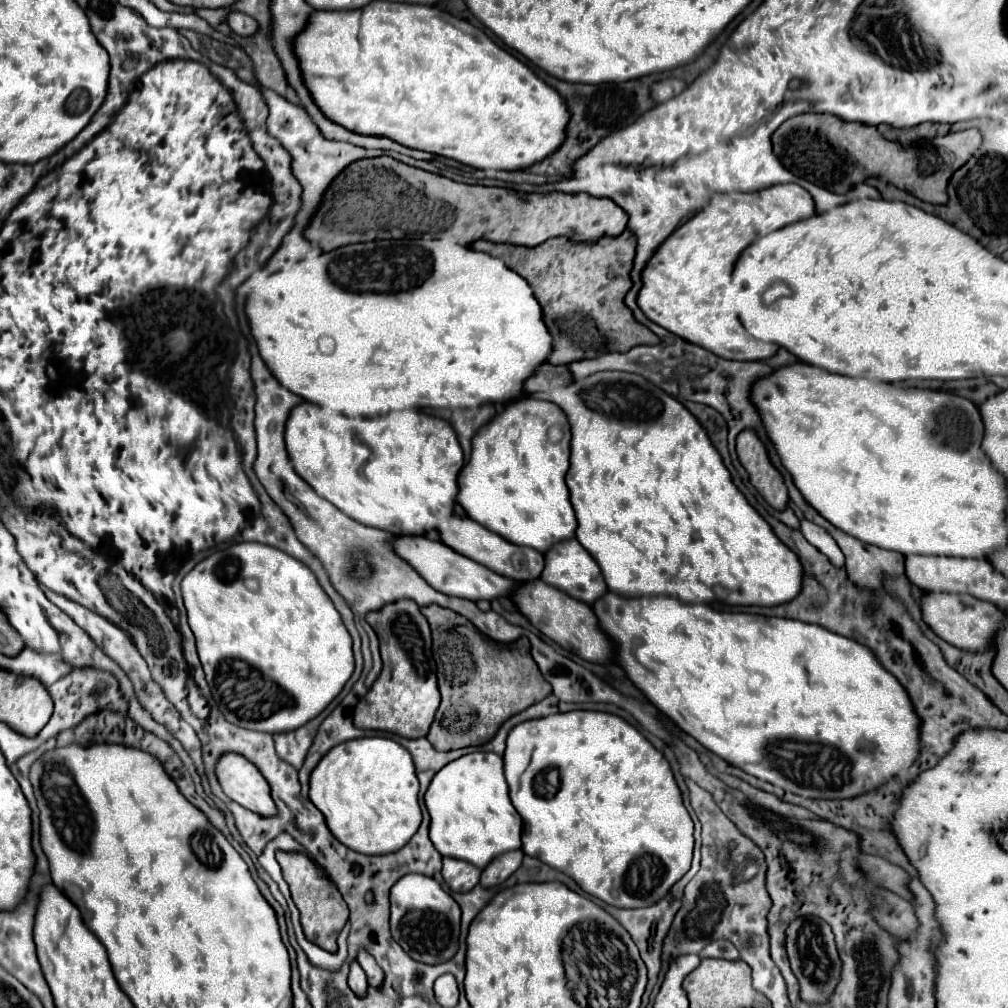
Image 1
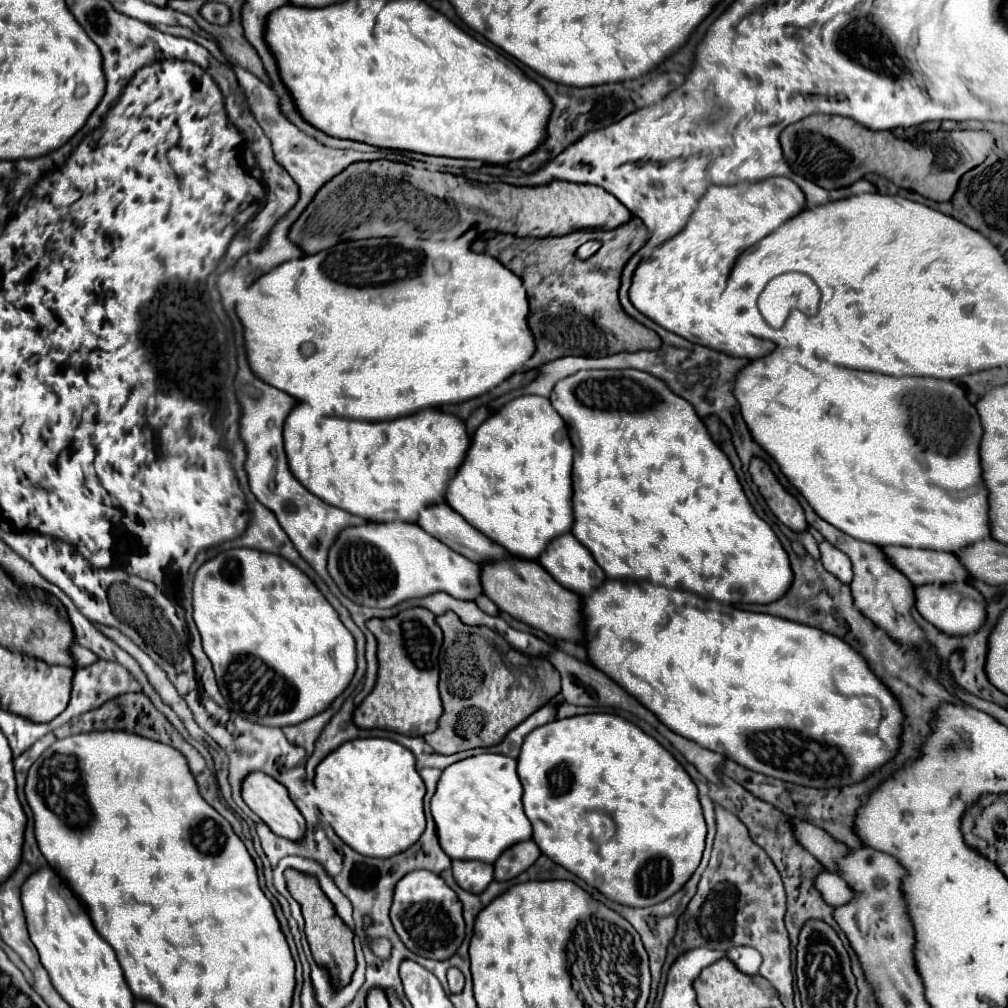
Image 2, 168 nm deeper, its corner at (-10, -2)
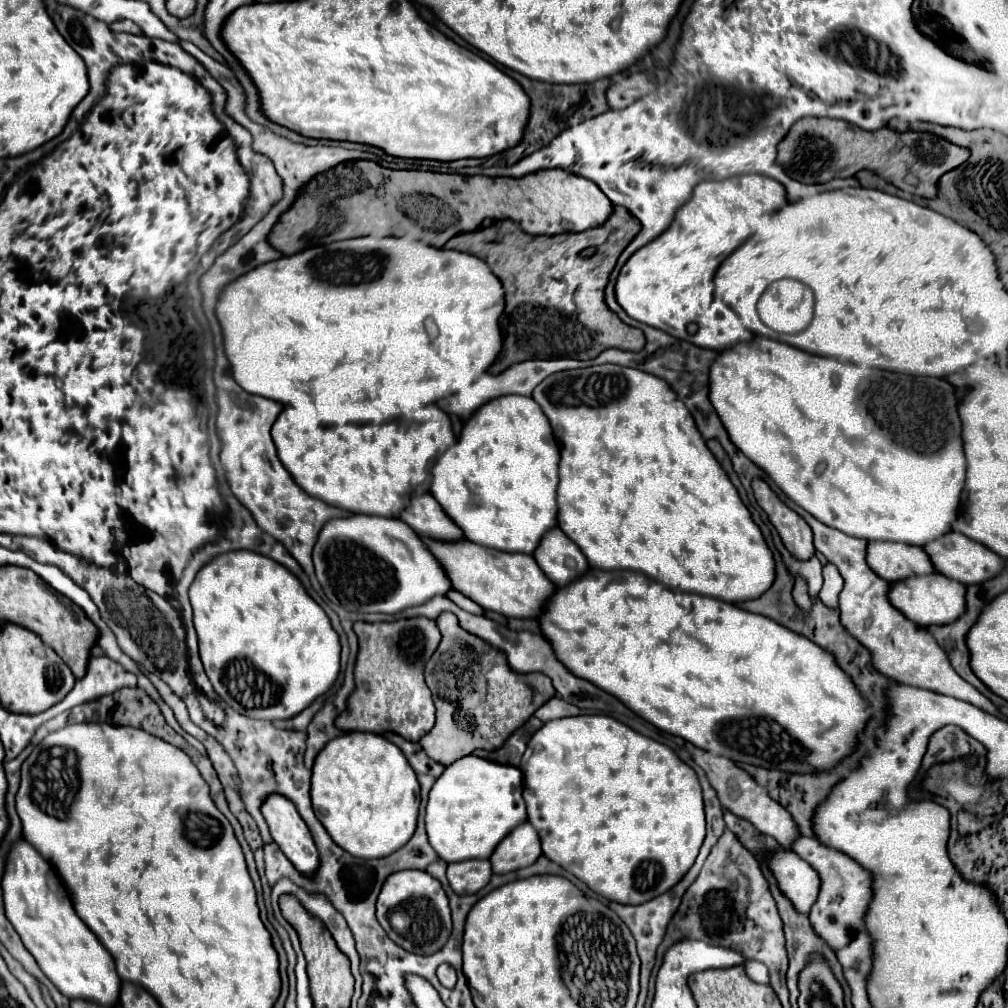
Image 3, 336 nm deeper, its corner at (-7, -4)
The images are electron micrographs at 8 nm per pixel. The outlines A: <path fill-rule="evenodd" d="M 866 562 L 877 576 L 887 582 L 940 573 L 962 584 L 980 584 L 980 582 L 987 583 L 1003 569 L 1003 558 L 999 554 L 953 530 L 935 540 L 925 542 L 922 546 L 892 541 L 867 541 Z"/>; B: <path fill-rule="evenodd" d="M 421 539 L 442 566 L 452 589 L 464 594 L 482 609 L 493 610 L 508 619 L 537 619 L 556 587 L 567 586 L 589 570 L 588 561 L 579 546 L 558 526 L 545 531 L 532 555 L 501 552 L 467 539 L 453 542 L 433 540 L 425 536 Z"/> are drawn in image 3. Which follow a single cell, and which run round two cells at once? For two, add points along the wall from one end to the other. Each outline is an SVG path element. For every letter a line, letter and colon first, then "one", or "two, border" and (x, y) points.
A: two, border (921, 546), (929, 559), (935, 572)
B: two, border (530, 555), (544, 575), (557, 586)

